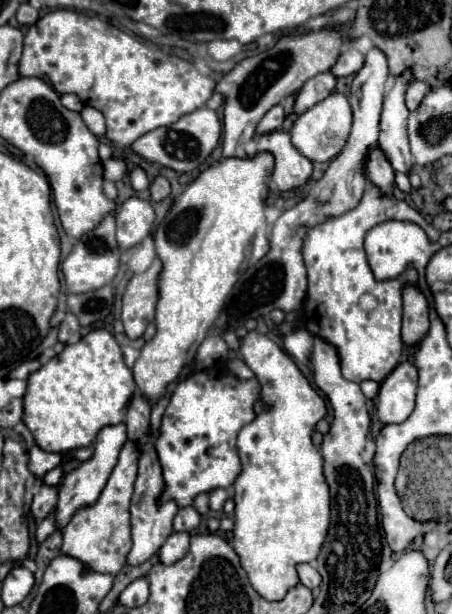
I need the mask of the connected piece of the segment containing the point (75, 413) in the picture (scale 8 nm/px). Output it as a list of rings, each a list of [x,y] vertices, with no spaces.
[[[92,329],[74,345],[52,357],[46,365],[28,377],[28,391],[24,395],[24,423],[36,439],[36,445],[48,453],[66,453],[80,447],[90,447],[102,427],[118,425],[124,421],[128,401],[136,391],[132,371],[124,365],[120,345],[106,329]]]

